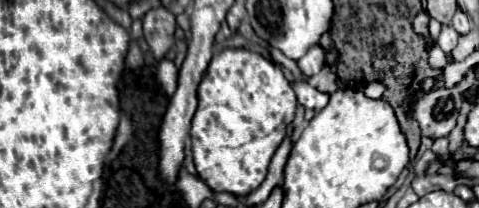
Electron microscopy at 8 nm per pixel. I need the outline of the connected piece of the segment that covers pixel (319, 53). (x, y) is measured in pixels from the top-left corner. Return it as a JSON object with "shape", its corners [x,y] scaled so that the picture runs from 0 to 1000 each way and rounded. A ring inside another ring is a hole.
{"shape":[[[653,221],[620,308],[624,308],[624,337],[633,346],[633,365],[649,375],[678,317],[678,240],[670,221]]]}

